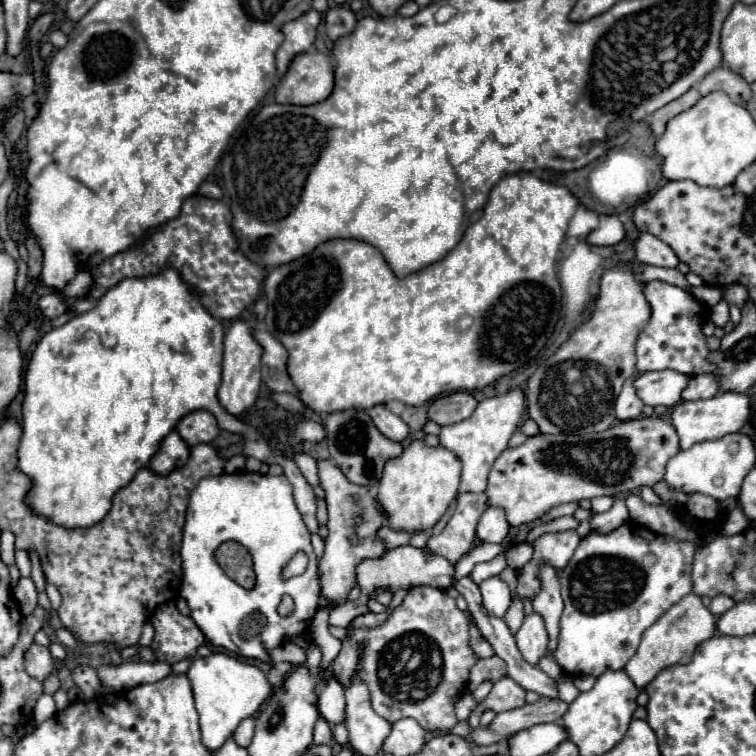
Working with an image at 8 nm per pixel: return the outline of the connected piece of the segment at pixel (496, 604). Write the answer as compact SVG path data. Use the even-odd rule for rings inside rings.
M490 576L480 584L484 608L492 614L502 618L510 606L510 588L500 576Z

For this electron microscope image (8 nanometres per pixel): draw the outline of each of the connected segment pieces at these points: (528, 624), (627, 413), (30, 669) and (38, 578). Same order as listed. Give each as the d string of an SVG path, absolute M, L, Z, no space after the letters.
M538 612L526 614L524 622L516 634L516 644L526 662L536 664L548 650L548 632L544 620Z
M638 374L628 378L622 386L622 392L618 394L618 400L616 400L616 406L614 406L618 420L632 420L632 418L638 418L642 414L644 402L638 398L638 394L634 390L636 378L638 378Z
M32 644L26 652L26 672L42 682L48 674L52 674L52 670L54 670L54 658L50 656L50 650L46 646Z
M36 550L32 552L30 560L32 560L32 576L30 576L30 578L34 580L34 584L38 586L38 590L44 590L44 572L42 572L40 560L38 560L38 556L36 556Z

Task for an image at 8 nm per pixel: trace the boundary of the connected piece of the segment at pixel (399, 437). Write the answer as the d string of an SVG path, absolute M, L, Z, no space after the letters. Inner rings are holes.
M382 404L372 406L368 412L370 412L370 418L374 420L376 428L378 428L386 438L390 438L390 440L394 440L394 442L406 440L406 436L408 436L408 424L406 424L400 416L392 414L392 412L386 410L386 406L382 406Z

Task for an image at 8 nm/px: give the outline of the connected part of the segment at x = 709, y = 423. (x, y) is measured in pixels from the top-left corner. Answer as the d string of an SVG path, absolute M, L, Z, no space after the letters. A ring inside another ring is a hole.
M720 392L714 398L708 400L688 400L680 402L672 408L672 424L678 430L680 436L680 448L686 450L692 444L704 442L704 440L718 440L726 434L740 432L740 428L750 420L750 398L740 392Z

